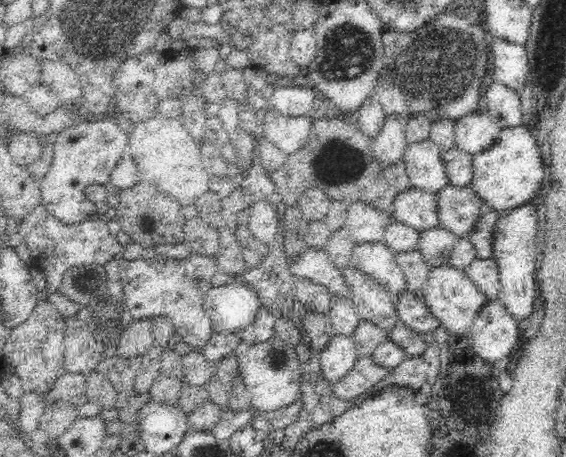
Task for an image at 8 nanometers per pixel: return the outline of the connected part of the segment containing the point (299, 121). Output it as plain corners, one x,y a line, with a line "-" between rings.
267,106
263,131
266,138
286,155
298,151
310,137
313,115
288,117

